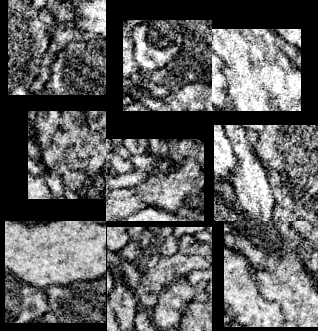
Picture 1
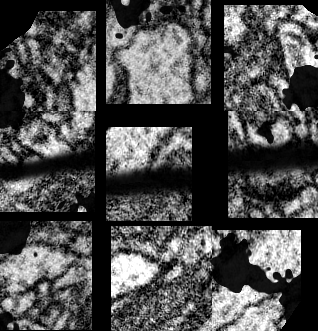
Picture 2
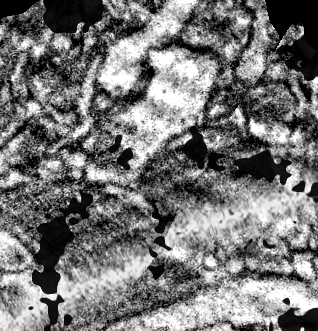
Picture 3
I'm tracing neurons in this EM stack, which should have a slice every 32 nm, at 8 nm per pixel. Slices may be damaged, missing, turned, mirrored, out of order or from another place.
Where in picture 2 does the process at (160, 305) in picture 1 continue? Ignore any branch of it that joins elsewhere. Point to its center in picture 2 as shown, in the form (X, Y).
(39, 137)

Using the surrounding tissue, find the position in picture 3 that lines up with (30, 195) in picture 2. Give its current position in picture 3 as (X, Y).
(11, 193)

